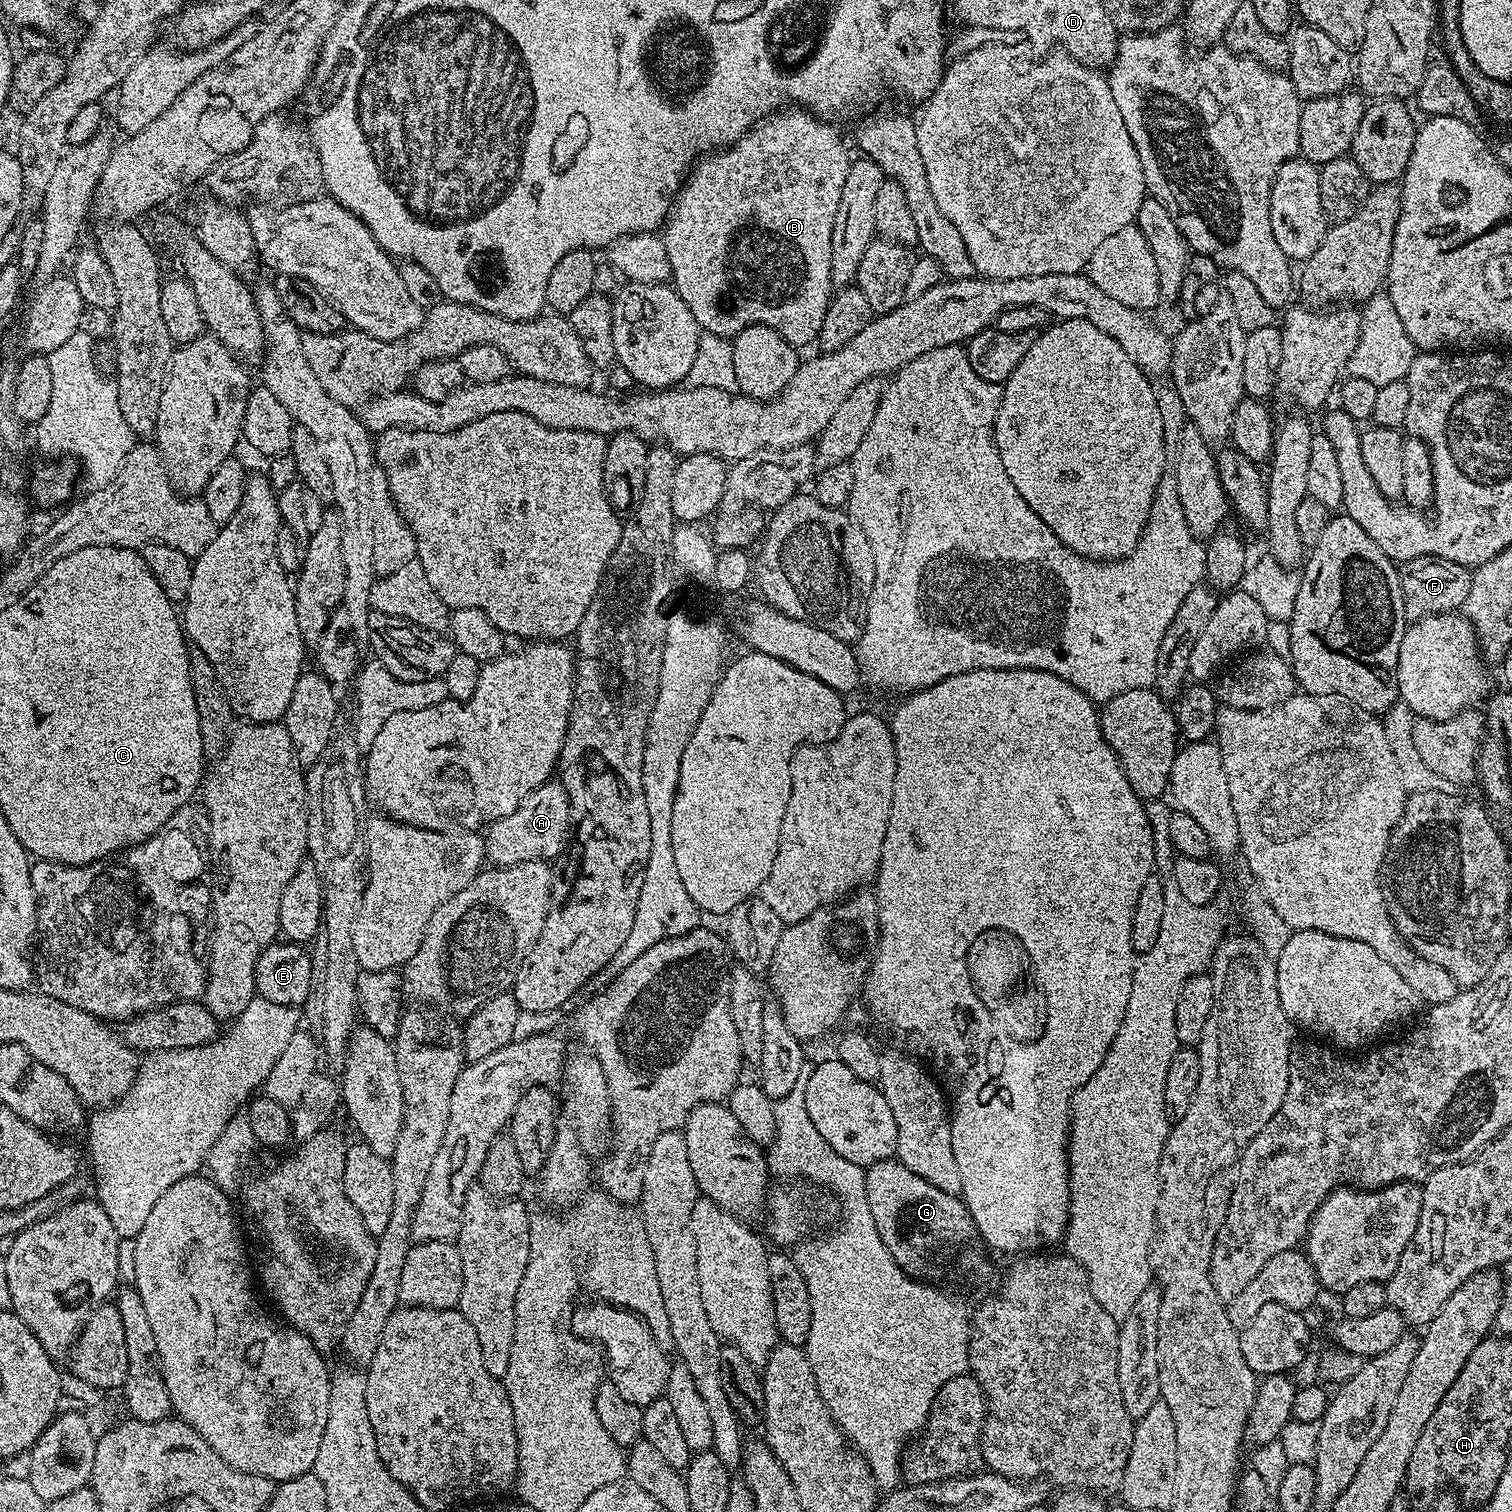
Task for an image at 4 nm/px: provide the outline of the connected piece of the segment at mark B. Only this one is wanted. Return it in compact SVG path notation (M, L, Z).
M788 106L783 110L773 111L763 120L753 123L742 138L705 155L687 173L686 183L677 192L672 202L672 211L663 225L662 239L666 246L666 254L670 258L671 283L682 298L682 302L690 306L690 314L694 314L694 318L704 332L712 332L715 336L735 338L746 326L765 324L778 330L778 334L782 334L786 342L790 342L793 346L801 346L800 344L808 343L811 345L822 330L822 318L826 318L828 301L831 300L834 291L832 267L830 266L834 214L838 214L838 202L842 199L842 185L846 182L850 163L848 148L844 145L839 130L824 120L827 119L800 106Z

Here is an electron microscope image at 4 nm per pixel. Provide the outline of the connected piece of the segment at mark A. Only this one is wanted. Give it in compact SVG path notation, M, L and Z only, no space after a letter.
M558 782L540 784L533 792L526 794L526 798L522 798L514 814L506 814L506 818L498 818L487 825L485 857L501 868L531 860L552 862L560 851L560 855L565 851L573 824L572 807L564 787Z

